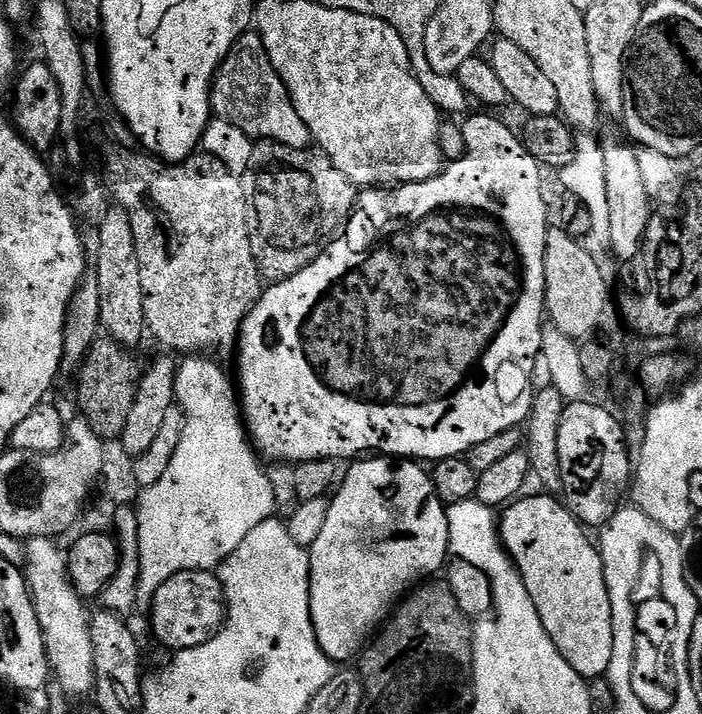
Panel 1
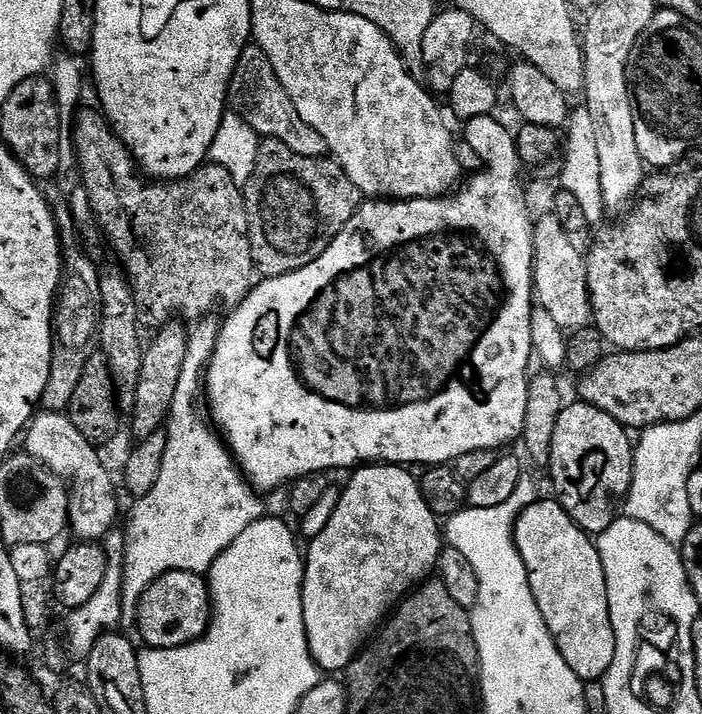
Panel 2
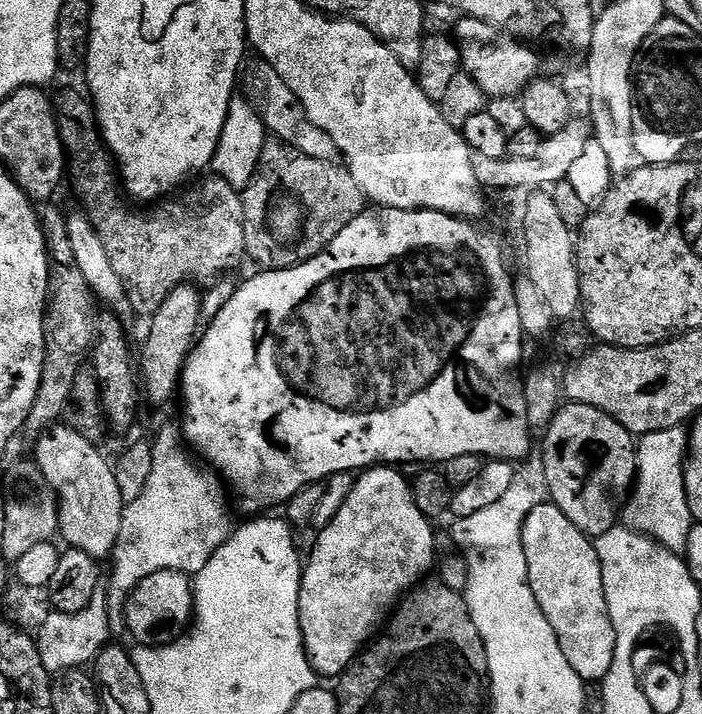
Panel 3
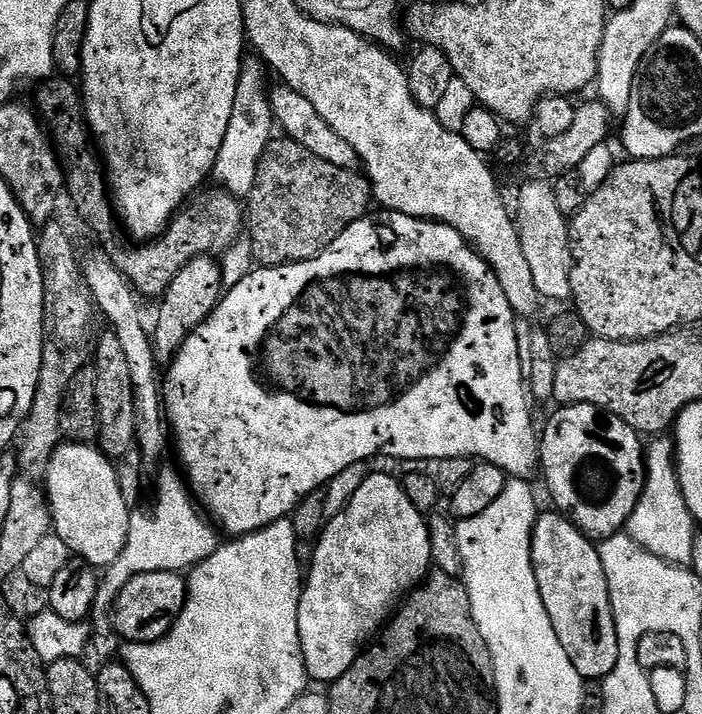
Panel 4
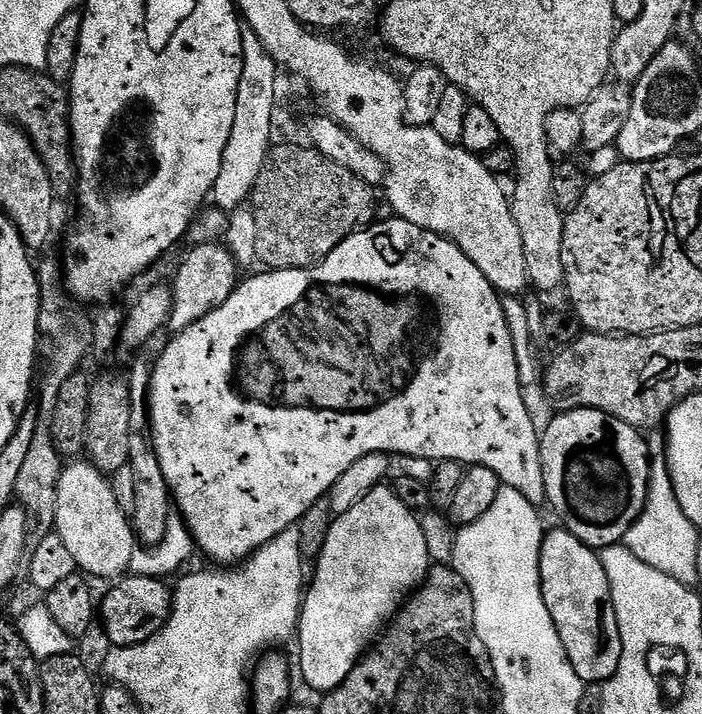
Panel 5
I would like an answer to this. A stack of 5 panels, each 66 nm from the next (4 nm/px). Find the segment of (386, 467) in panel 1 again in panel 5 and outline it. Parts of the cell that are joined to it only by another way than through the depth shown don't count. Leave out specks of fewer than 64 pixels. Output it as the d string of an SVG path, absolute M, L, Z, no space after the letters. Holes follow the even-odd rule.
M381 486L370 490L370 494L366 494L366 498L362 498L362 502L358 502L358 506L350 506L350 510L346 510L346 514L336 516L330 526L330 534L326 534L326 546L322 546L320 555L315 561L316 577L311 577L310 583L306 588L306 595L302 601L300 610L300 623L298 625L298 641L300 640L300 668L298 664L298 672L304 675L304 680L319 694L327 694L338 686L342 686L342 682L346 682L346 678L350 674L350 670L354 670L354 666L360 661L360 657L365 655L373 647L374 641L388 627L393 616L404 607L406 601L411 597L412 593L424 583L424 579L428 577L428 569L430 561L428 559L428 551L426 550L426 538L422 538L422 526L420 525L420 516L413 512L411 508L406 506L406 502L402 502L402 498L398 498L395 487Z

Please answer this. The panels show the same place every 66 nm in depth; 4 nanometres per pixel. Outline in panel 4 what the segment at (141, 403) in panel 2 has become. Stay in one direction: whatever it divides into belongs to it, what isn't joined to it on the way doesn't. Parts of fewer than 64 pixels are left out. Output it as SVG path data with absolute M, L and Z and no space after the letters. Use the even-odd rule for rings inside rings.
M212 256L194 258L186 262L182 270L178 270L174 282L170 282L170 286L159 301L161 304L160 313L156 316L156 332L154 328L151 333L152 343L156 349L156 359L161 365L171 364L176 351L186 342L188 335L216 309L224 291L221 265Z

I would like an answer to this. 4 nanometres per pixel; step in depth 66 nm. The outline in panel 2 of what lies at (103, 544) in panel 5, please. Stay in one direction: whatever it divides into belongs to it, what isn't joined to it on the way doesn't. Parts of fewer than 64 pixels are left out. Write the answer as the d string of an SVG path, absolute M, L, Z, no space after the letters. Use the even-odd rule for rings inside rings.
M37 411L22 436L23 451L36 457L56 476L66 478L68 490L68 522L71 531L76 531L81 541L100 542L110 529L117 527L116 515L120 504L116 501L116 484L108 473L106 465L100 461L97 445L86 438L74 422L70 422L67 411Z

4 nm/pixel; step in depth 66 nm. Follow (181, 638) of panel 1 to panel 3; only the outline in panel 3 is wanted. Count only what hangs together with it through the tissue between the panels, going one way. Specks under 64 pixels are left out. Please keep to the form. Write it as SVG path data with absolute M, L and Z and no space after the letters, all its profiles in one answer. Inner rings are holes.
M162 570L158 574L150 574L150 578L142 578L130 594L126 606L127 635L133 636L137 645L155 648L162 644L172 644L189 631L194 620L196 593L194 580L189 573L178 570Z

